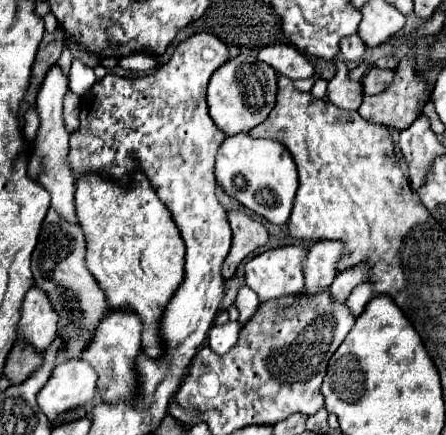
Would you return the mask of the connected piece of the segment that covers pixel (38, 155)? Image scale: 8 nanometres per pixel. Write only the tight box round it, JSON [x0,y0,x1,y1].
[27,65,77,223]

